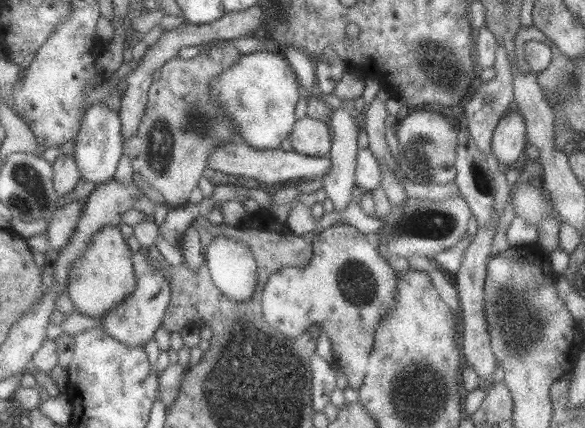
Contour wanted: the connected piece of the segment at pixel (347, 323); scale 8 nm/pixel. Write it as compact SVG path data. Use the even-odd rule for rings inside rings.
M342 224L317 234L311 265L307 267L289 265L271 275L261 299L261 306L265 322L291 339L306 335L313 324L322 326L323 331L333 340L337 362L347 375L348 387L357 390L364 383L375 330L385 314L395 308L399 291L400 274L395 272L387 259L379 254L376 243L370 236L359 233L355 227Z

